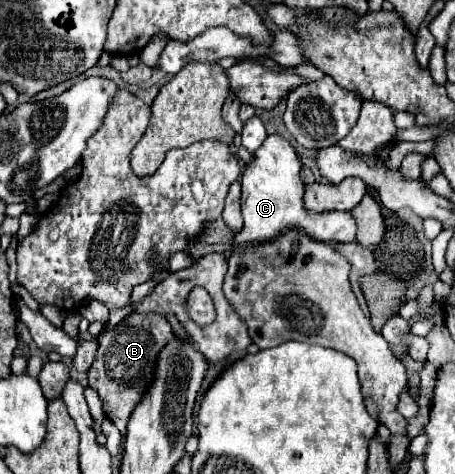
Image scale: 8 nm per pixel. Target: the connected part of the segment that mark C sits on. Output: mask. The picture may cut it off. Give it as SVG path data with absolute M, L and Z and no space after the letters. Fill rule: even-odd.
M268 135L260 149L254 151L254 161L242 173L242 217L244 227L234 235L232 247L248 247L272 241L288 229L302 229L308 237L322 243L356 241L356 223L348 211L312 213L304 205L304 183L300 179L300 159L294 147L280 135Z

